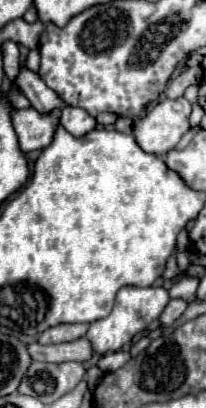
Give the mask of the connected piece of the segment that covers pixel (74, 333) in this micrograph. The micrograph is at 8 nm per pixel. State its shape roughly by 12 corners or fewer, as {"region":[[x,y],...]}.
{"region":[[55,325],[39,335],[41,345],[85,337],[89,325]]}

